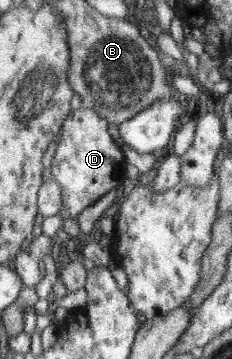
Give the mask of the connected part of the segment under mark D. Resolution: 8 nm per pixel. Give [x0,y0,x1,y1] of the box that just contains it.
[51,106,125,219]

